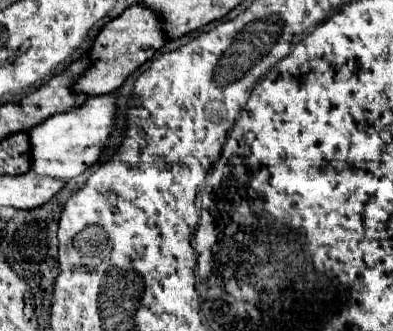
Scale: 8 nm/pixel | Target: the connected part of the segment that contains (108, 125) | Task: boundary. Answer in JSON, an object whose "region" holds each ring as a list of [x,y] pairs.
{"region":[[[112,94],[90,96],[80,108],[74,108],[64,114],[54,114],[42,124],[28,130],[32,170],[38,172],[38,176],[50,176],[66,182],[90,168],[100,158],[100,152],[110,132],[114,130],[114,102],[116,98]]]}

